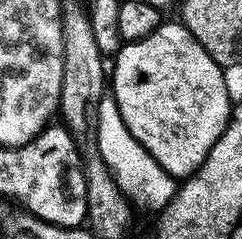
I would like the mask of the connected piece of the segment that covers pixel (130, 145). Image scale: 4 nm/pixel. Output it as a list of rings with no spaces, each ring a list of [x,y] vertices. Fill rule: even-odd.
[[[105,98],[98,105],[96,141],[99,143],[104,161],[112,171],[112,177],[116,179],[129,201],[137,209],[145,208],[153,214],[161,213],[172,201],[172,196],[178,187],[177,181],[137,142],[134,134],[130,134],[126,122],[122,122],[122,114],[115,99]]]

